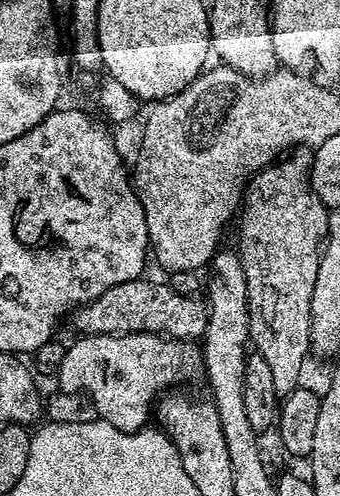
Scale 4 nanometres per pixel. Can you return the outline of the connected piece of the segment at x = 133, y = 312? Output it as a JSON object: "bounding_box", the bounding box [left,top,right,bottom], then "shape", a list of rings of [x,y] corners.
{"bounding_box":[72,276,209,340],"shape":[[[142,276],[115,284],[95,300],[86,302],[72,311],[73,326],[78,335],[90,334],[154,334],[168,339],[201,340],[209,323],[209,308],[200,297],[180,295],[166,284],[148,282]]]}

